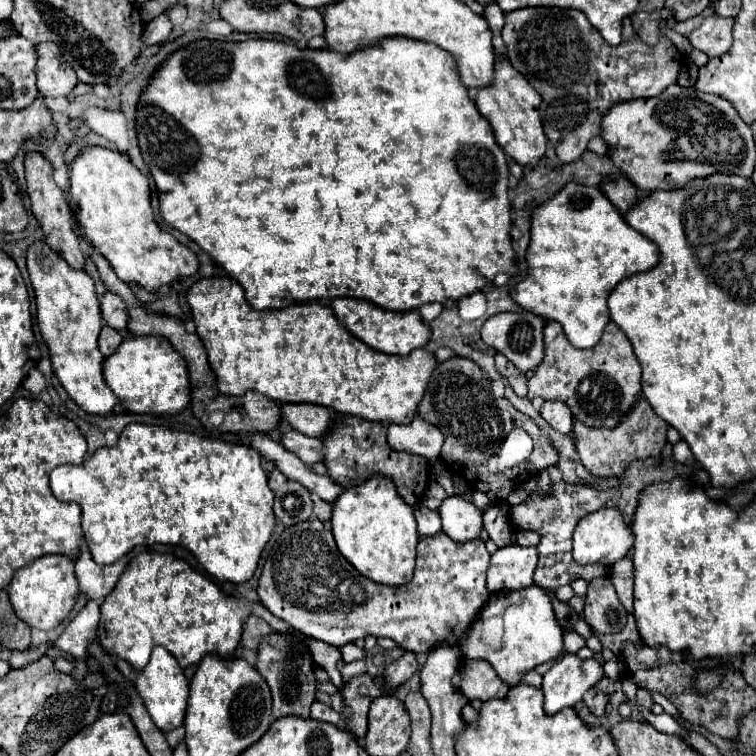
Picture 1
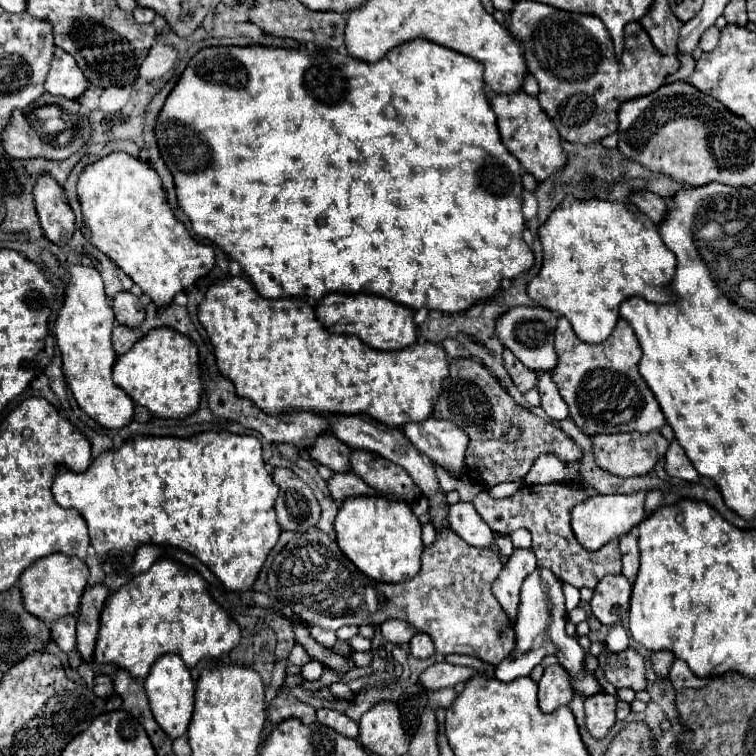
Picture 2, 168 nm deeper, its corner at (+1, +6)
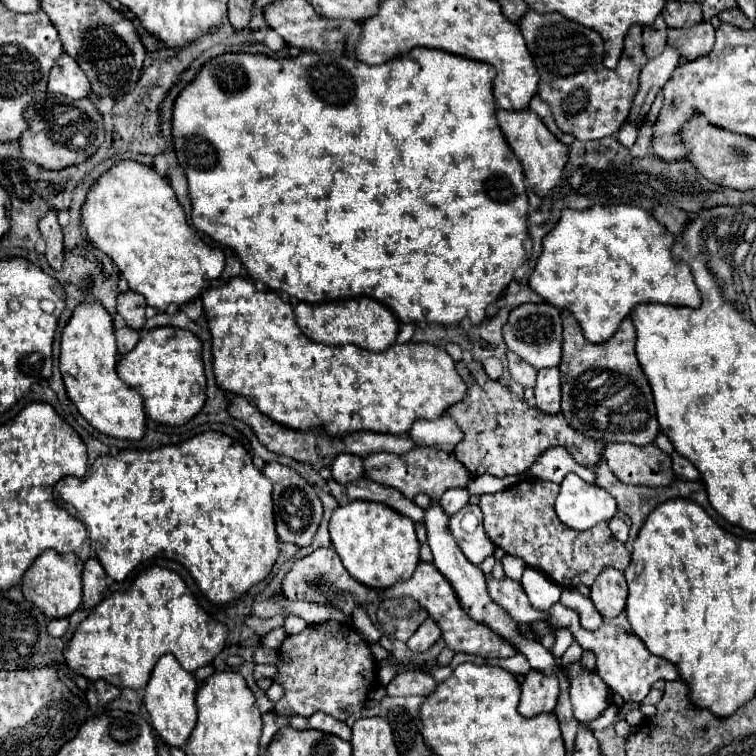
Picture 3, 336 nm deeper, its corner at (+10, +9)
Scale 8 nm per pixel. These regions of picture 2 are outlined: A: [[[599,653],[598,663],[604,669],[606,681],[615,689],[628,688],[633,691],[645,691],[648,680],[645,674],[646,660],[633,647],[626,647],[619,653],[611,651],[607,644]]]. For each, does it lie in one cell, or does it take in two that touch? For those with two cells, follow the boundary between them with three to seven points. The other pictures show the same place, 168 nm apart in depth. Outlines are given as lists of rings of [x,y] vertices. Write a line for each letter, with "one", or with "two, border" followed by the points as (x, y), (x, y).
A: one

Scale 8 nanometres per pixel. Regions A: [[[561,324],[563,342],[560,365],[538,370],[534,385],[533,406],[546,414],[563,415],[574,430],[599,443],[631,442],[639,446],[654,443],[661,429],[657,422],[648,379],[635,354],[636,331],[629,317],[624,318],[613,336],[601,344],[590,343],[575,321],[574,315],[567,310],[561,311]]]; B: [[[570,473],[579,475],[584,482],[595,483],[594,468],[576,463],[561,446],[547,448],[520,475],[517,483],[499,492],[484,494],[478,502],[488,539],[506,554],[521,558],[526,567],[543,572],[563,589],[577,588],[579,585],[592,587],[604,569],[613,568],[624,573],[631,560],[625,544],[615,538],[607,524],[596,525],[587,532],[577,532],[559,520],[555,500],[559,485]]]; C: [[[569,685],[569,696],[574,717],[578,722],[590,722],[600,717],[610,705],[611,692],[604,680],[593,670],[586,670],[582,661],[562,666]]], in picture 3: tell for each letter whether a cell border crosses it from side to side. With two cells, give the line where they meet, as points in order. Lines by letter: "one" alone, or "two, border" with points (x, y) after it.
A: two, border (557, 366), (560, 382), (560, 413)
B: two, border (520, 478), (535, 477), (558, 485)
C: one

